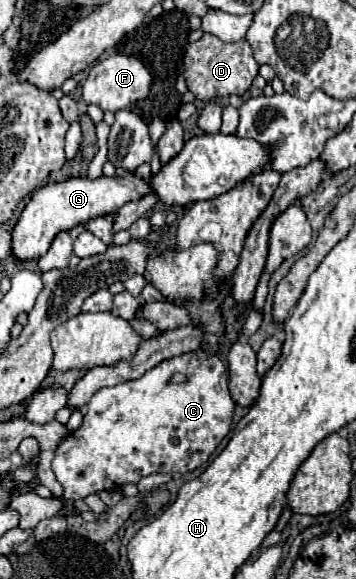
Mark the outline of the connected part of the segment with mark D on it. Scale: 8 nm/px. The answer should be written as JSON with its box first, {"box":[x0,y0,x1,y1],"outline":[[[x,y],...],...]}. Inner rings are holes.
{"box":[183,33,259,103],"outline":[[[205,33],[199,41],[191,43],[185,59],[183,59],[183,75],[187,81],[187,89],[199,99],[209,103],[217,97],[229,97],[229,95],[243,95],[249,87],[255,75],[259,73],[259,63],[253,59],[253,51],[245,39],[237,43],[223,43],[219,37]]]}

